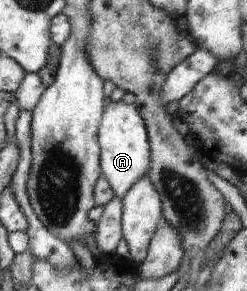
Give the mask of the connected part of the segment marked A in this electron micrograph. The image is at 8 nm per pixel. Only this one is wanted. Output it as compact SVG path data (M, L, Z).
M110 102L106 106L97 131L97 144L101 146L101 168L104 179L120 199L129 192L152 166L152 146L142 113L135 104Z

